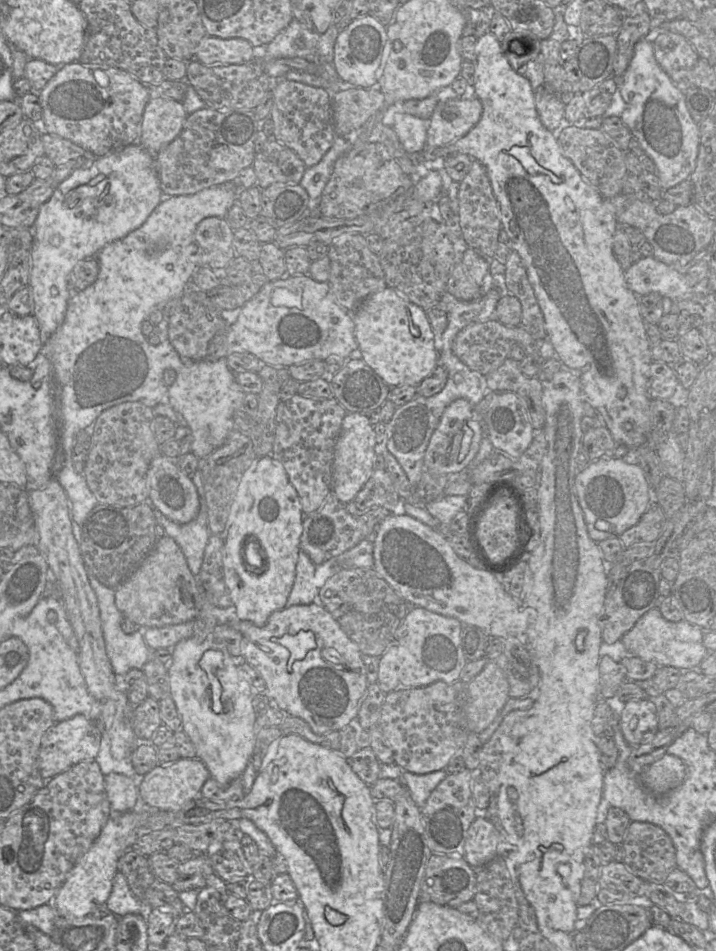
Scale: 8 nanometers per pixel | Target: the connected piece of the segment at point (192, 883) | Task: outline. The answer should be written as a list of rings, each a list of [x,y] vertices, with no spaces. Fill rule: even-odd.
[[[195,855],[192,859],[178,864],[177,879],[171,885],[178,893],[206,887],[207,876],[214,873],[206,855]]]

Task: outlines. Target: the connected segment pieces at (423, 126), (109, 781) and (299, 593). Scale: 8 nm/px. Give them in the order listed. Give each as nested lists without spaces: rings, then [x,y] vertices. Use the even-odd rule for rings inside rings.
[[[396,112],[394,115],[393,130],[409,155],[424,150],[428,127],[429,120],[406,113]]]
[[[110,773],[104,775],[105,789],[114,814],[134,810],[141,805],[138,792],[138,777]]]
[[[300,550],[295,580],[286,607],[317,602],[319,590],[315,585],[315,571],[316,565],[304,551]]]

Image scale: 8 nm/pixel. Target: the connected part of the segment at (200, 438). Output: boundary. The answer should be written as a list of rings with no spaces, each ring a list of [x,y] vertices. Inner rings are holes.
[[[208,359],[195,361],[180,369],[173,367],[176,371],[176,380],[168,388],[166,403],[168,403],[178,414],[180,414],[193,436],[190,452],[200,461],[206,459],[217,448],[222,446],[230,433],[235,429],[233,414],[236,410],[242,409],[246,393],[241,389],[235,380],[235,373],[228,367],[226,359],[209,361]]]

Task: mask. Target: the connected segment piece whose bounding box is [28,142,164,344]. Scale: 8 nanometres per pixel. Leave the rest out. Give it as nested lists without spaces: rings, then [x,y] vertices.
[[[137,142],[108,155],[95,157],[87,165],[73,170],[42,205],[31,229],[33,250],[28,284],[34,300],[32,315],[37,320],[42,344],[64,320],[69,301],[68,276],[77,262],[95,257],[104,246],[140,227],[163,199],[154,156]]]

